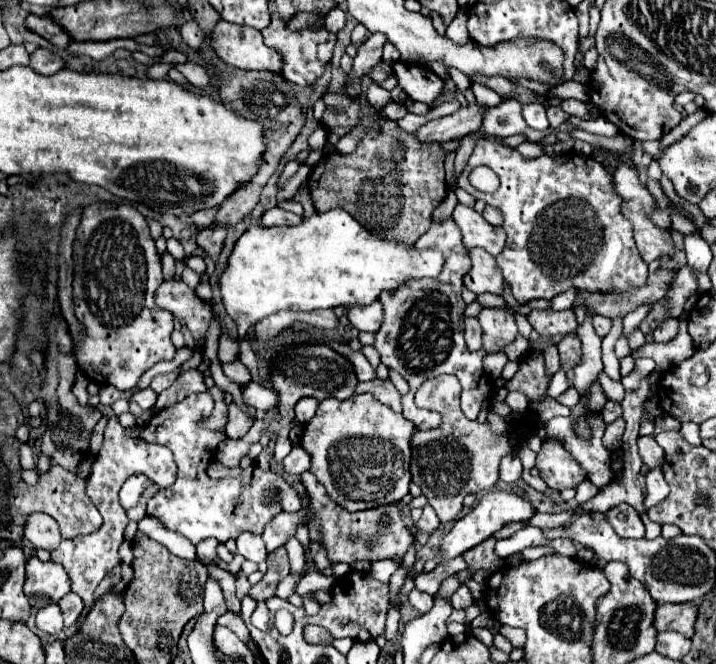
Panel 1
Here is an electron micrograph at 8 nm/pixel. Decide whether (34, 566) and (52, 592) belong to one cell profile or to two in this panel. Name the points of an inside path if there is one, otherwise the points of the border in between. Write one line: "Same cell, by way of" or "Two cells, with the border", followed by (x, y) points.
Same cell, by way of (47, 579)

